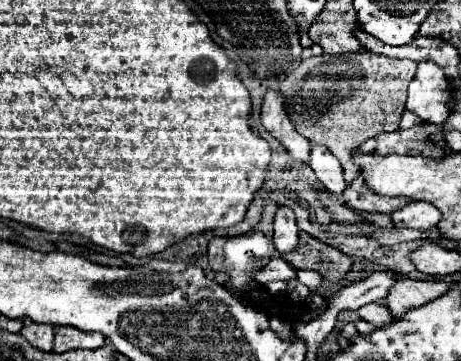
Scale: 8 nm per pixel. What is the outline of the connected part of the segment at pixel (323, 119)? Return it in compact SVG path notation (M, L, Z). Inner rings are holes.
M363 54L363 56L313 56L303 60L293 72L289 72L281 82L281 92L285 92L285 108L287 114L297 128L301 136L315 144L325 144L333 156L341 162L344 179L347 184L353 182L358 168L353 162L353 154L365 140L373 138L375 132L393 132L399 128L401 114L405 110L405 98L407 98L407 84L415 76L417 62L411 60L391 60L379 54ZM313 68L355 68L351 76L337 74L313 74Z

